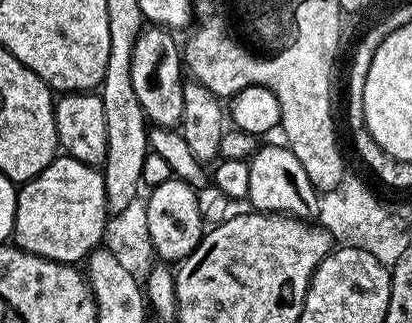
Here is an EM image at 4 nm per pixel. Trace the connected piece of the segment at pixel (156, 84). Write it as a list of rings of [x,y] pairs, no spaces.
[[[149,25],[141,32],[133,50],[133,84],[135,97],[143,106],[145,118],[152,126],[176,128],[182,119],[183,89],[186,80],[183,76],[183,51],[173,40],[172,30]]]

